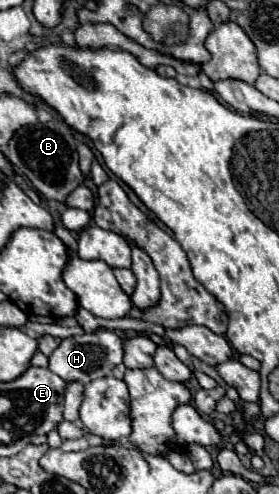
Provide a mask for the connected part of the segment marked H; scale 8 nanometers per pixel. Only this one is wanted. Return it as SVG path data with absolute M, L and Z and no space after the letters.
M99 329L93 333L83 333L75 337L67 337L61 341L61 345L49 355L49 371L57 373L67 383L83 383L87 385L93 379L109 377L113 367L123 361L123 341L117 337L117 333Z

